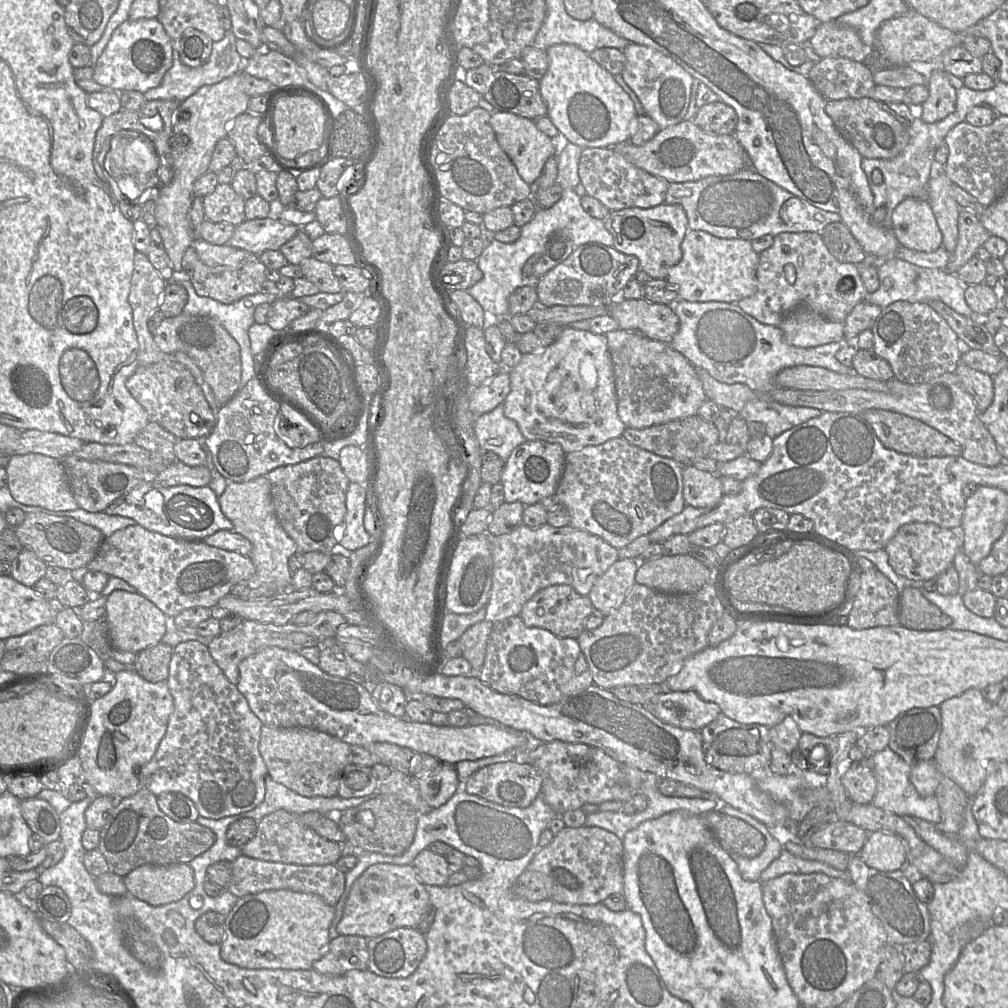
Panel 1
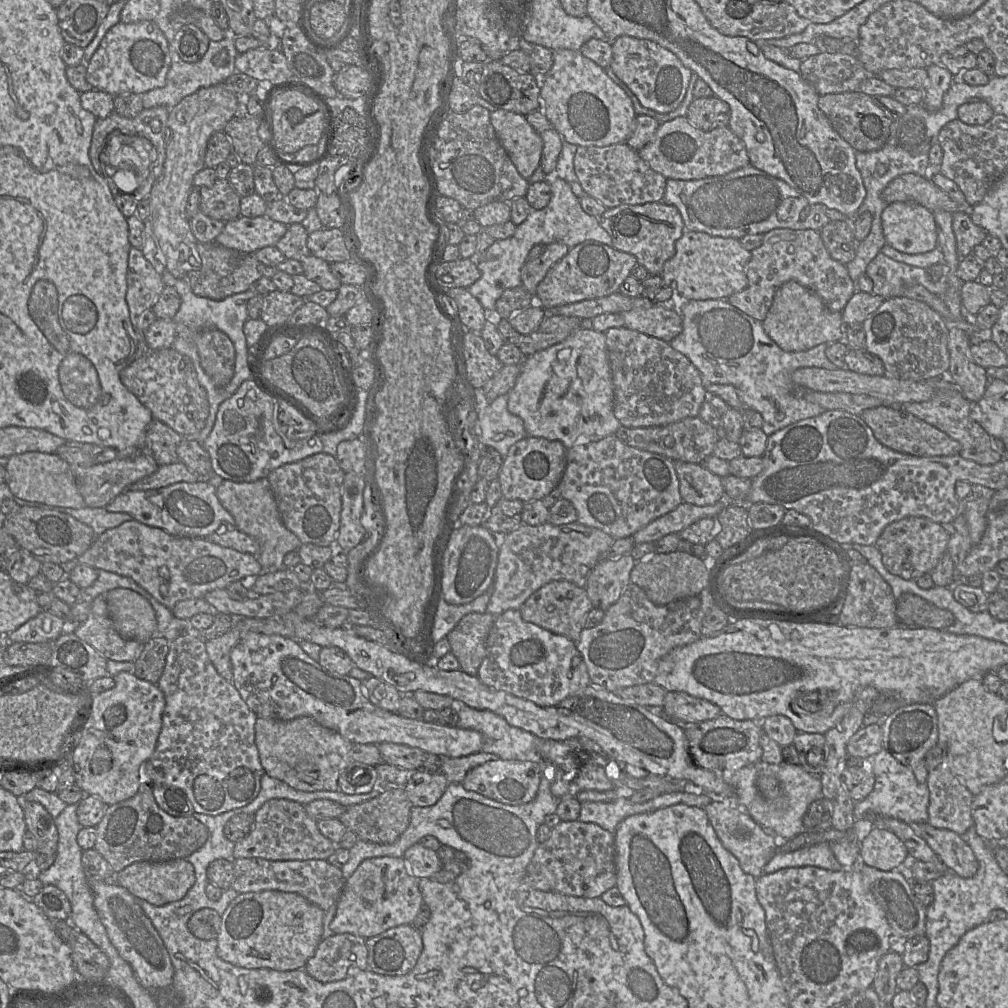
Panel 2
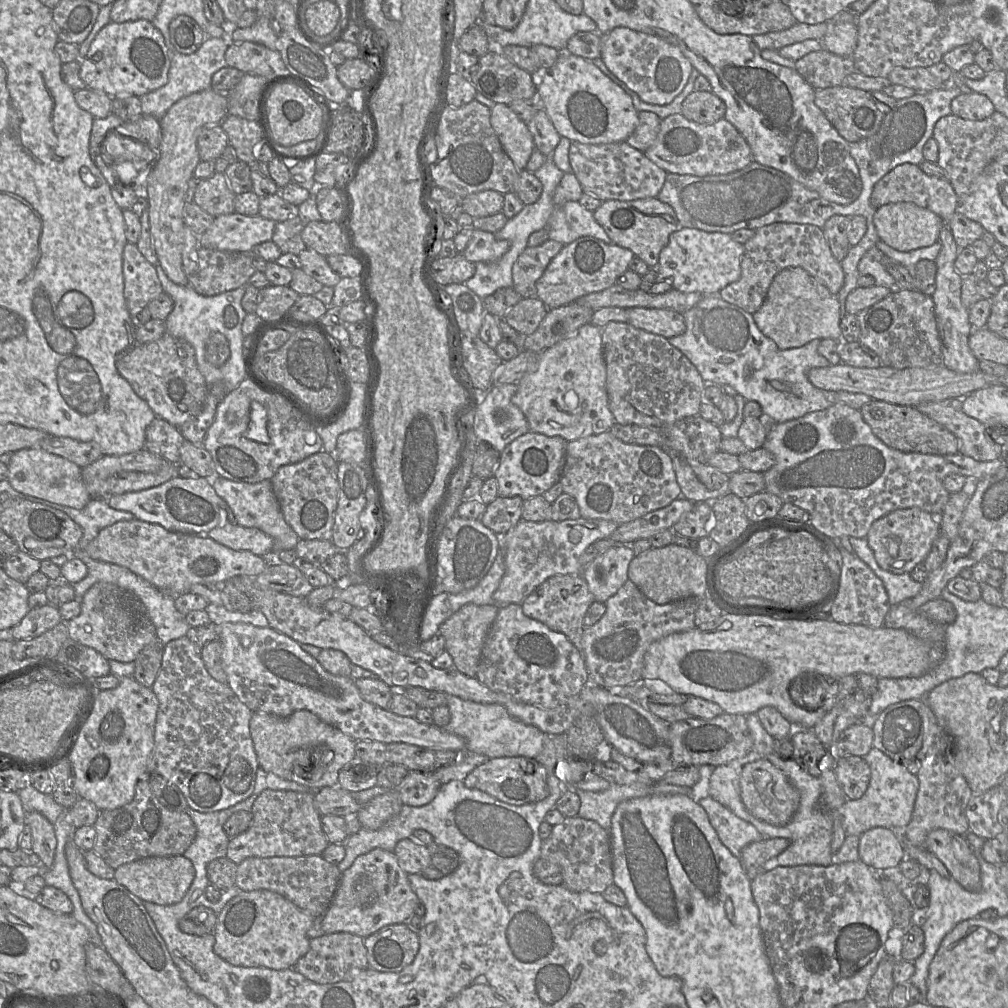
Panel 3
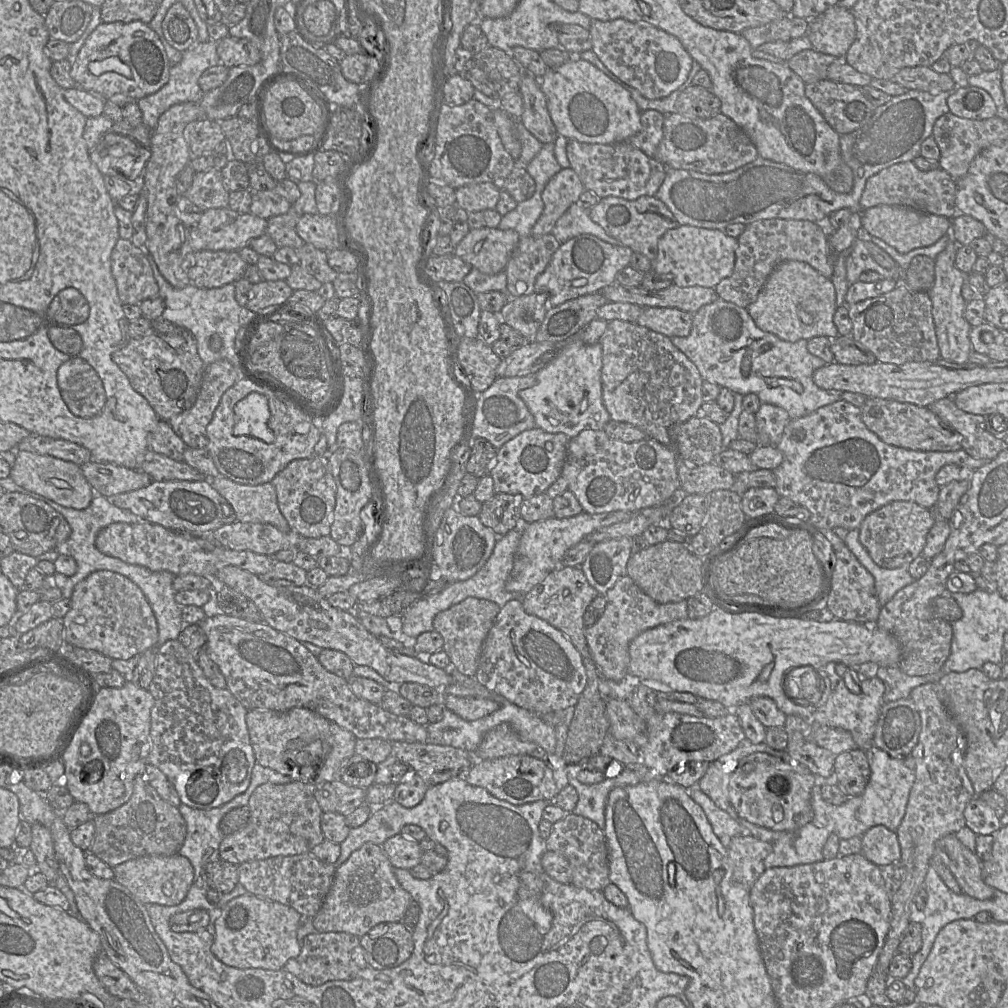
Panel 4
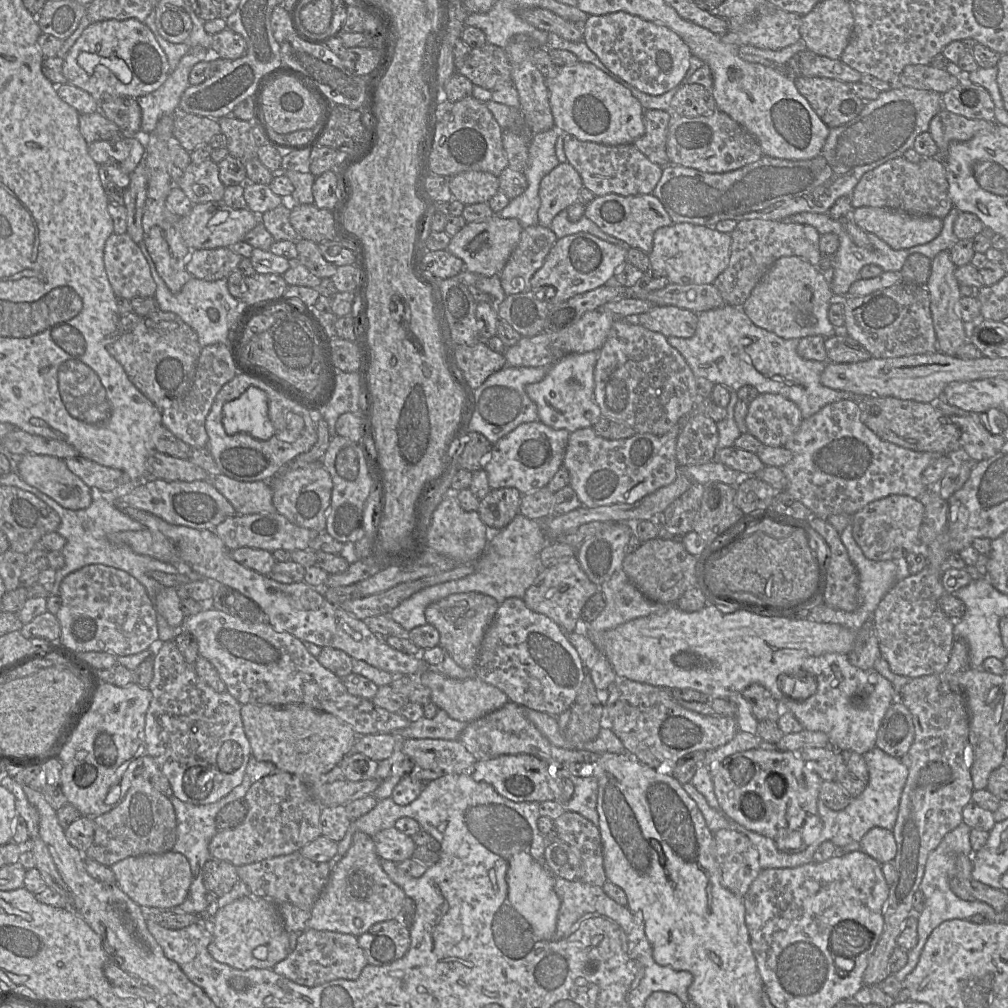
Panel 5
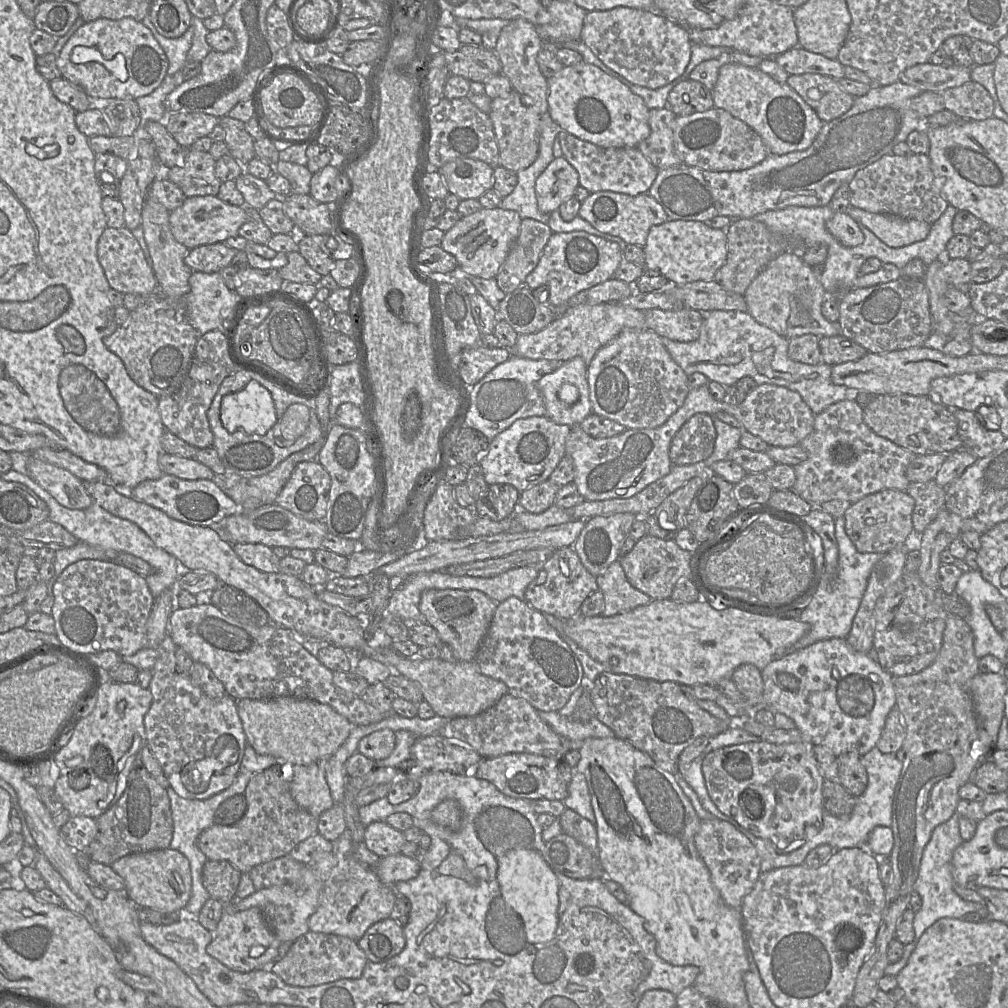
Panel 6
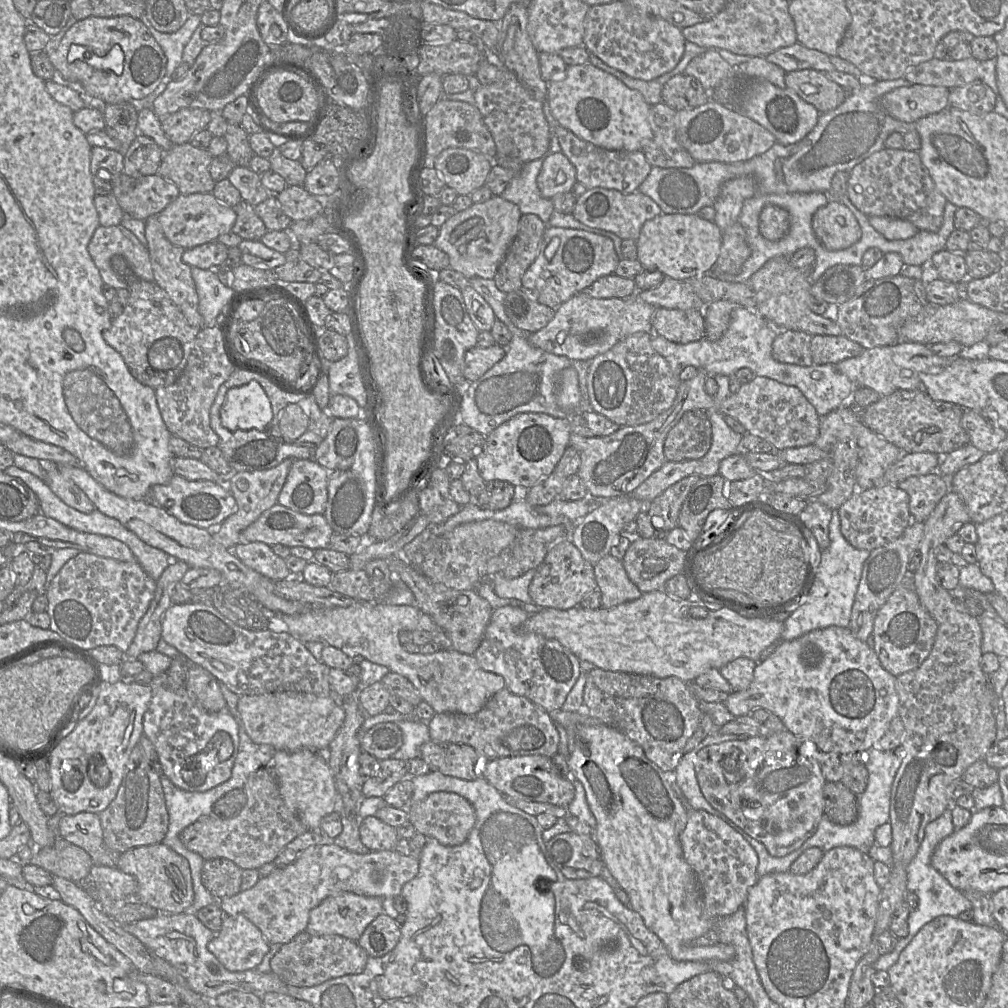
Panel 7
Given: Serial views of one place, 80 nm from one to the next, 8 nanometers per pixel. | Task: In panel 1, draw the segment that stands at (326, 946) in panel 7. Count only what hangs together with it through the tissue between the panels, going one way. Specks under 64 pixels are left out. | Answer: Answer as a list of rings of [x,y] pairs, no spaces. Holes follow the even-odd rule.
[[[338,935],[331,939],[325,953],[316,960],[312,969],[331,976],[368,967],[368,939],[358,935]]]

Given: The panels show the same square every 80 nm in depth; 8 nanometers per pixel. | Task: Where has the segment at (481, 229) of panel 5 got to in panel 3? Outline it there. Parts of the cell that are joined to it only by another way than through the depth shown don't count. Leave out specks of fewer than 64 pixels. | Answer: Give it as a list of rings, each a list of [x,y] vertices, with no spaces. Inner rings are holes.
[[[473,230],[471,239],[463,251],[463,256],[472,263],[499,260],[510,248],[507,240],[497,240],[494,233]]]

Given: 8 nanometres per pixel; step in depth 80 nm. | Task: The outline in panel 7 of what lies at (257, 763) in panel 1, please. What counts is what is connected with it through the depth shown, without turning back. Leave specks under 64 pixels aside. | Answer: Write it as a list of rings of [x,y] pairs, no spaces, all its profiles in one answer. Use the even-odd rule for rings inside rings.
[[[166,672],[155,675],[149,684],[152,699],[144,714],[143,731],[155,746],[163,773],[179,788],[204,792],[228,780],[239,749],[239,726],[226,707],[217,713],[201,709],[188,695],[186,688],[173,690]]]

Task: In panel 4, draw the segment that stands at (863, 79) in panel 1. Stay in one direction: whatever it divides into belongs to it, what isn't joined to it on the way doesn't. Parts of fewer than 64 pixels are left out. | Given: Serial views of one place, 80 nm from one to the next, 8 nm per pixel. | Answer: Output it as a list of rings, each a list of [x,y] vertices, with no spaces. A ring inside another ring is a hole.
[[[803,50],[786,62],[786,65],[797,74],[804,83],[827,79],[827,70],[836,60],[843,60],[816,50]]]

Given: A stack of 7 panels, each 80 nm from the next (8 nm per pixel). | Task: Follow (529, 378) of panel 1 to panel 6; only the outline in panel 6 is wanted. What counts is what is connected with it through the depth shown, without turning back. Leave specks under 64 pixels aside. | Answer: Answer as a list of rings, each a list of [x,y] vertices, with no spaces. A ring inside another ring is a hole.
[[[574,357],[553,371],[544,375],[538,382],[546,408],[546,417],[557,424],[578,426],[588,415],[593,413],[587,381],[587,363],[581,357]]]

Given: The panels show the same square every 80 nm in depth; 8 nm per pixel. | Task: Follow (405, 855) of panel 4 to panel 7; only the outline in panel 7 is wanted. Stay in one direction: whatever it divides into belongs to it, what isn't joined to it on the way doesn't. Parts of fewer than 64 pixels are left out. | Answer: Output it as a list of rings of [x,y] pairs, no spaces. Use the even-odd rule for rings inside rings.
[[[375,816],[361,820],[359,826],[361,842],[370,851],[394,850],[399,839],[396,828]]]

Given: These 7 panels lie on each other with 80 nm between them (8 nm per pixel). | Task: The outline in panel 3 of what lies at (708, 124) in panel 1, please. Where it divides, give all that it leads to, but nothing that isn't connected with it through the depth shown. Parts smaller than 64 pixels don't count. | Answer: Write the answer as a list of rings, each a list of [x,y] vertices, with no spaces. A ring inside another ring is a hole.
[[[692,91],[683,101],[681,114],[698,124],[713,124],[725,117],[725,103],[713,91]]]

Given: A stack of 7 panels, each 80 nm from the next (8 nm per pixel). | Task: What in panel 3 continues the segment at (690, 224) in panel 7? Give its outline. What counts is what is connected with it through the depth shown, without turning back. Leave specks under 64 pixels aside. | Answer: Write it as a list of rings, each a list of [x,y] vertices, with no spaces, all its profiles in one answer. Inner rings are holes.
[[[683,227],[670,235],[667,245],[660,252],[656,270],[660,273],[660,279],[673,277],[672,287],[678,291],[718,296],[721,289],[737,281],[741,276],[743,245],[733,240],[727,233]]]

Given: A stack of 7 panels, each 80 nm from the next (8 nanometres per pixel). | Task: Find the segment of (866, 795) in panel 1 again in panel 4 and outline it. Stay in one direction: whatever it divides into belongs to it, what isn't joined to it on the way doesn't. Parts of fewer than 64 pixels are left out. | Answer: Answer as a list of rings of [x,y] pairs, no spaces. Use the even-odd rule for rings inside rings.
[[[854,749],[842,752],[835,758],[834,780],[848,797],[862,794],[869,779],[870,766],[865,751]]]

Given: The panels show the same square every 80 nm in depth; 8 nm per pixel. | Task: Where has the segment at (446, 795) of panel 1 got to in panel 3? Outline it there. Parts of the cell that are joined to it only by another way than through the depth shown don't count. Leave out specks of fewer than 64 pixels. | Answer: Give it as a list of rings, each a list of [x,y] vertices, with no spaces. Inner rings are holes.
[[[409,772],[398,792],[404,805],[419,807],[431,802],[441,785],[432,773]]]

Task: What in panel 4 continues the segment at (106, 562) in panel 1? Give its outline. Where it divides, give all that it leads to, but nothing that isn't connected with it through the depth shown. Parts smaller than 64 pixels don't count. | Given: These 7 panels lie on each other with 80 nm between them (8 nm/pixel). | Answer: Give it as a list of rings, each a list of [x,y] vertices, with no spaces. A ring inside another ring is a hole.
[[[140,521],[139,523],[112,523],[101,529],[96,536],[96,548],[103,554],[118,558],[126,563],[140,565],[152,571],[169,571],[175,576],[195,574],[203,577],[214,577],[216,572],[225,566],[237,566],[255,575],[263,575],[273,568],[274,558],[244,550],[235,551],[223,546],[217,546],[212,551],[205,550],[195,536],[185,535],[182,532],[169,530],[159,524]]]

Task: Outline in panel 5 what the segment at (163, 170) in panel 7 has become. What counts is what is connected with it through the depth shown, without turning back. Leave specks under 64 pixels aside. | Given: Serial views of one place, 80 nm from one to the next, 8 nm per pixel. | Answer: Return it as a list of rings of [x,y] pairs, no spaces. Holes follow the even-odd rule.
[[[212,159],[190,163],[175,184],[193,204],[222,201],[226,186],[219,177],[219,167]]]

